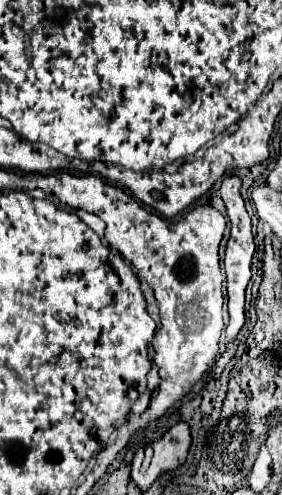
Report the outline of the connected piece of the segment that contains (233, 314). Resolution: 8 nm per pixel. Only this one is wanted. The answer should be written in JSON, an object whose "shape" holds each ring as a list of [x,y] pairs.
{"shape":[[[230,175],[222,181],[222,189],[220,189],[222,199],[226,203],[226,209],[228,209],[228,219],[230,219],[230,239],[228,239],[226,255],[224,255],[224,271],[226,271],[226,281],[228,281],[228,313],[230,313],[230,323],[226,327],[228,339],[236,337],[244,325],[244,289],[251,279],[252,255],[256,249],[250,217],[244,207],[244,199],[240,195],[240,187],[242,187],[242,179],[236,175]]]}

